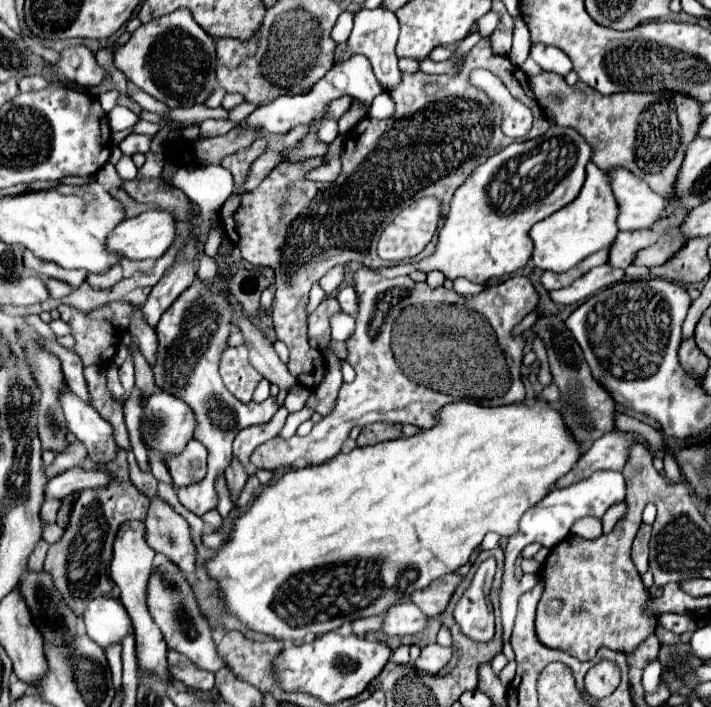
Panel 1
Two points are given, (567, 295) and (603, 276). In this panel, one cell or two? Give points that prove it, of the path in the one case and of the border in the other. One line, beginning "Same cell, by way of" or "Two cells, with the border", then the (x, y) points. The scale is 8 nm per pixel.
Same cell, by way of (586, 287)

